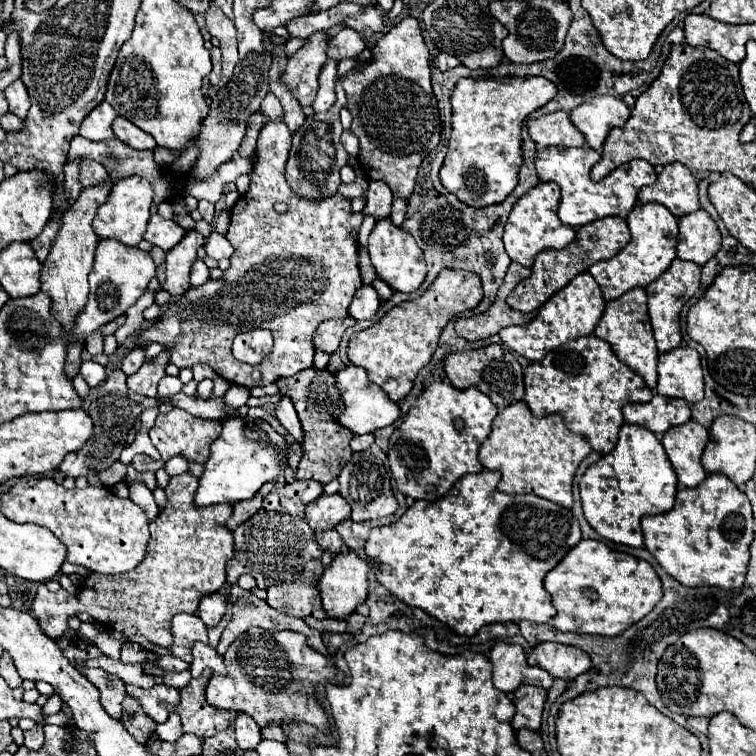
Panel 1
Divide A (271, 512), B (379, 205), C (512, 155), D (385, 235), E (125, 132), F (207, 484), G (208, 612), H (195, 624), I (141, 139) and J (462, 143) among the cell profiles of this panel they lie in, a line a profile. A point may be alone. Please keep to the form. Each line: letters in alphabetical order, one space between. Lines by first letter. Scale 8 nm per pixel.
A
B
C J
D
E I
F
G
H

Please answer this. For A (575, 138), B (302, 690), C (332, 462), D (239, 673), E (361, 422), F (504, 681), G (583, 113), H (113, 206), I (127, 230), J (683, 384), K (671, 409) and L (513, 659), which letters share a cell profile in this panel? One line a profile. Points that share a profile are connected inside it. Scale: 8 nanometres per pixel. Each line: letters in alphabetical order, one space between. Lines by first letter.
A
B D
C
E
F L
G
H I
J
K

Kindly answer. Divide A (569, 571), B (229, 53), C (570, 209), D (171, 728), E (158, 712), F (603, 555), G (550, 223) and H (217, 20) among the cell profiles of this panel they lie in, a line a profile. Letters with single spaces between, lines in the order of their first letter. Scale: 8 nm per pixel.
A F
B H
C
D
E
G

